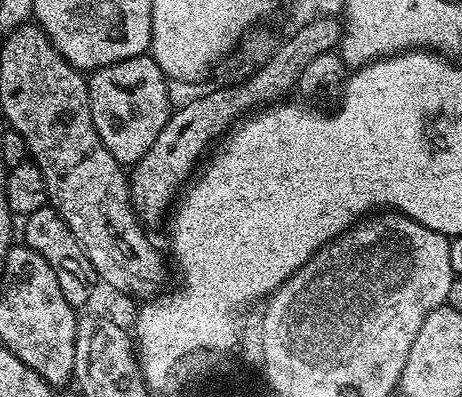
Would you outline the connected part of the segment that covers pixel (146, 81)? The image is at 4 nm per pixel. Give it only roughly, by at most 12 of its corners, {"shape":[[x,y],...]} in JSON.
{"shape":[[148,52],[87,75],[94,128],[125,168],[168,123]]}

